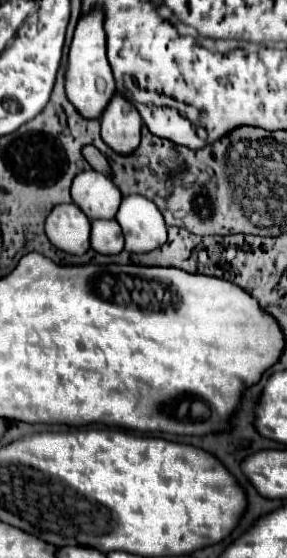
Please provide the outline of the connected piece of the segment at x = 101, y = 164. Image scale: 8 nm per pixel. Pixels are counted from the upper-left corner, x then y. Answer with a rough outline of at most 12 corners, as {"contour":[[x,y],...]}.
{"contour":[[91,145],[83,149],[95,171],[113,177],[107,159]]}

